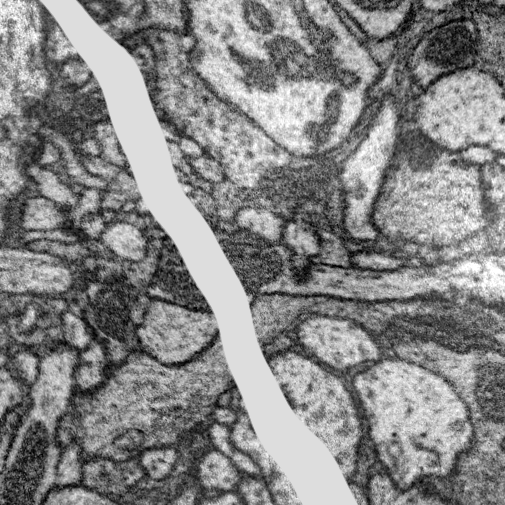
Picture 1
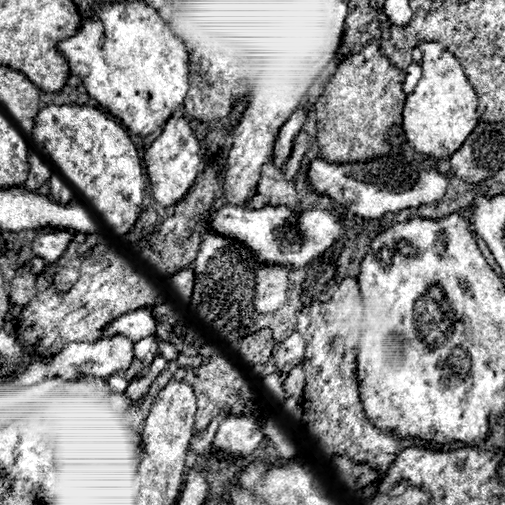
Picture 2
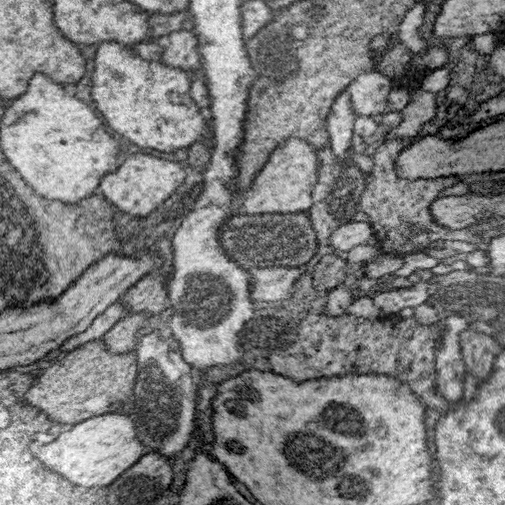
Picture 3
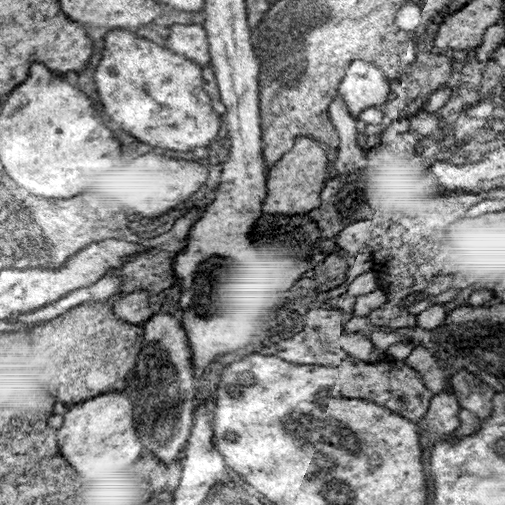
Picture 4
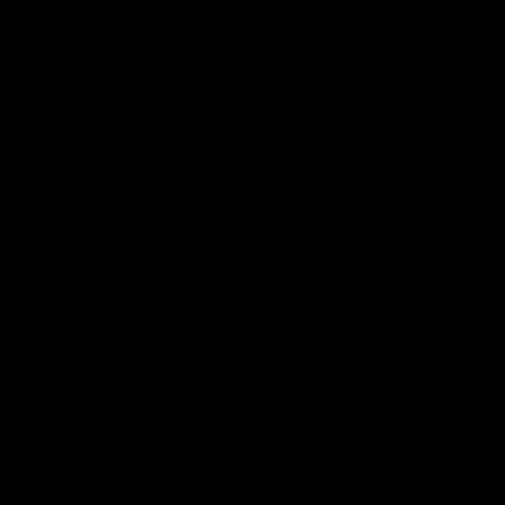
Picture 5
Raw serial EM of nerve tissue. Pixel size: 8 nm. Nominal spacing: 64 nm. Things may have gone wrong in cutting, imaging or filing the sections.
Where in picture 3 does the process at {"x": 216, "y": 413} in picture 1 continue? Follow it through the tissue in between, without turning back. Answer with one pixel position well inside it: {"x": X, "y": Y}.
{"x": 198, "y": 93}

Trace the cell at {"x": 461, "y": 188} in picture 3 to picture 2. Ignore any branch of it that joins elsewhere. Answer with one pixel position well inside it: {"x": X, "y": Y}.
{"x": 202, "y": 443}

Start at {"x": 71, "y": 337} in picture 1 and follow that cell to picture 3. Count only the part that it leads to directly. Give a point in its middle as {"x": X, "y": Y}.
{"x": 365, "y": 127}

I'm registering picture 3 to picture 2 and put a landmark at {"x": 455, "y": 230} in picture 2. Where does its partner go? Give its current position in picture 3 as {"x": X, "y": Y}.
{"x": 224, "y": 458}

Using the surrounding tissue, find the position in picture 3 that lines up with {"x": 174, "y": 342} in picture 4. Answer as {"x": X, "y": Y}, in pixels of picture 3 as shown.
{"x": 166, "y": 364}

